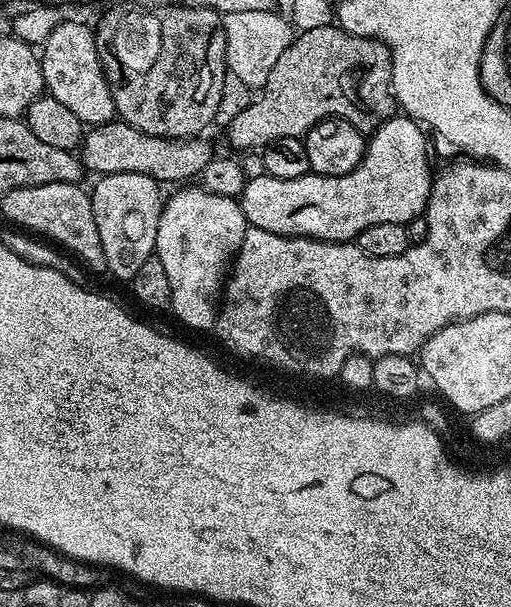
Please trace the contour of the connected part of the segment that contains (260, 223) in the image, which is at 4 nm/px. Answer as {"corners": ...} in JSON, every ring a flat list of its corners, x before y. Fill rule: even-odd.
{"corners":[[408,116,400,117,389,117,368,135,363,160,354,170,343,176,323,176,310,172,295,180,279,180,262,172,257,177,250,177,239,199,246,223,291,238,318,238,320,242,353,242,357,234,363,232,363,228,371,228,371,224,409,223,412,218,424,215,431,189,429,150,425,147,426,131,414,119]]}

